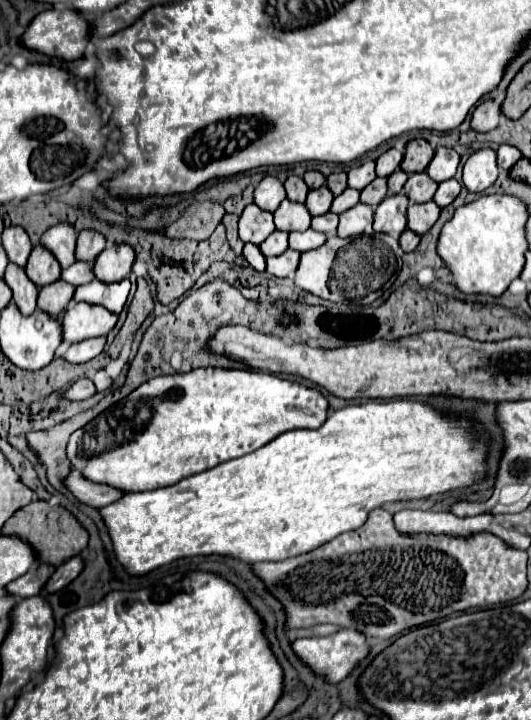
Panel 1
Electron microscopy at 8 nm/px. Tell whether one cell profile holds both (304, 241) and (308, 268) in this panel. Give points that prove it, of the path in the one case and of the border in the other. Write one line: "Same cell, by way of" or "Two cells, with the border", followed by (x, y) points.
Two cells, with the border (300, 253), (304, 253), (305, 251), (312, 251), (313, 249), (316, 249), (317, 247), (324, 245), (328, 236)

